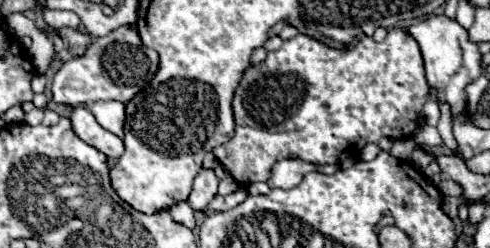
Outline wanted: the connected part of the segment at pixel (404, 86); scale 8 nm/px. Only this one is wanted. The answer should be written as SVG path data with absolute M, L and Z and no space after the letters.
M392 29L388 33L388 37L384 41L374 41L372 37L362 37L360 41L356 41L356 45L348 47L346 51L340 51L340 49L332 49L316 39L308 39L306 35L296 35L294 39L290 41L284 41L284 45L278 49L278 51L272 51L268 53L266 61L260 63L260 65L250 65L248 71L244 73L236 93L234 93L234 119L236 119L236 125L240 125L240 119L276 119L276 123L270 127L270 129L256 129L254 125L250 127L236 127L236 135L214 149L214 155L216 159L220 161L222 167L226 167L230 171L230 175L234 177L234 181L238 185L250 185L250 183L258 183L258 181L268 181L270 179L270 171L272 171L272 165L280 159L286 159L286 157L300 157L304 161L310 161L310 163L316 163L316 165L324 165L324 163L332 163L332 165L340 165L344 163L346 159L350 157L356 157L360 153L360 149L366 145L366 143L378 143L380 137L388 137L388 139L402 139L402 137L412 137L412 131L420 125L420 117L422 117L422 107L424 103L428 101L428 81L426 80L424 63L422 63L422 55L420 55L420 47L418 43L410 37L408 39L408 33L406 29Z

